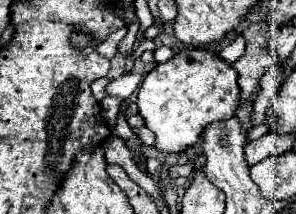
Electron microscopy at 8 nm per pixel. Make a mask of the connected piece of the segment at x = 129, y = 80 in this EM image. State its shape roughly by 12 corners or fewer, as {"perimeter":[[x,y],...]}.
{"perimeter":[[127,72],[109,82],[107,94],[127,96],[139,88],[141,74]]}

